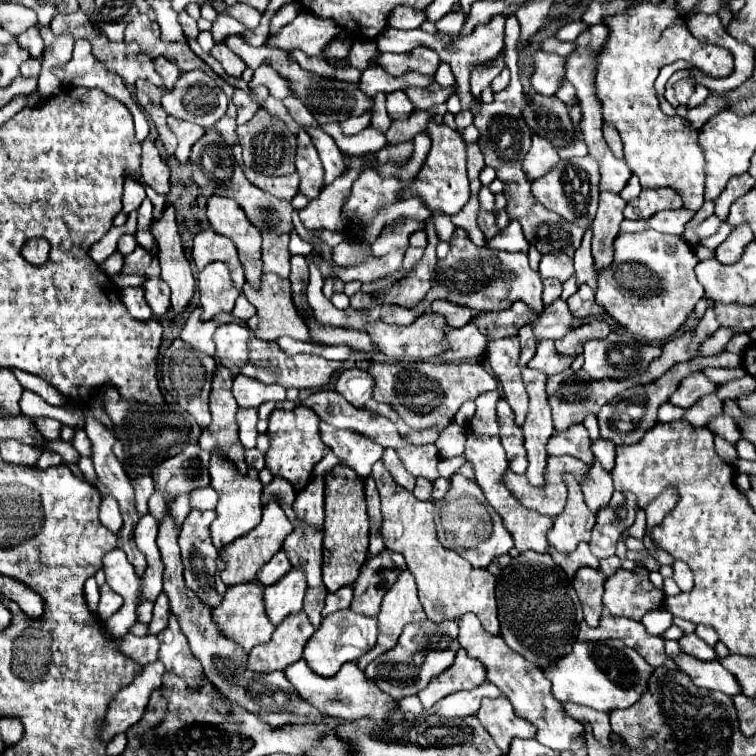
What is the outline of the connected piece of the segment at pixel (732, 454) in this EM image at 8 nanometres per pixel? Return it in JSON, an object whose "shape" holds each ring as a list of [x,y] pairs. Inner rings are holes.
{"shape":[[[716,437],[716,453],[728,463],[728,465],[734,465],[734,461],[738,459],[738,453],[736,453],[736,447],[720,437]]]}

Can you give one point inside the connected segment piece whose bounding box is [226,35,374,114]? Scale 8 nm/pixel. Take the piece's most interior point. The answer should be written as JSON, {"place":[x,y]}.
{"place":[318,93]}

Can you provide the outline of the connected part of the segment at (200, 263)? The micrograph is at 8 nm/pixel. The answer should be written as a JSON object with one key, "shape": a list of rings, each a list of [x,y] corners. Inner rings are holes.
{"shape":[[[206,229],[206,231],[198,233],[198,235],[194,237],[192,259],[194,259],[198,271],[202,271],[208,263],[214,263],[214,261],[226,263],[228,269],[230,269],[234,287],[242,291],[242,285],[246,283],[244,271],[242,271],[242,263],[238,261],[236,247],[234,247],[234,243],[232,243],[228,237],[218,235],[218,233],[214,233],[212,229]]]}

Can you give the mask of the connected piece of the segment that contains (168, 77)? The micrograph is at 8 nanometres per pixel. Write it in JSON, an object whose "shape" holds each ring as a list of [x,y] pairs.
{"shape":[[[156,57],[154,59],[154,69],[162,77],[162,83],[164,83],[166,89],[170,89],[172,83],[176,83],[176,79],[180,77],[180,69],[172,61],[168,61],[166,57]]]}

